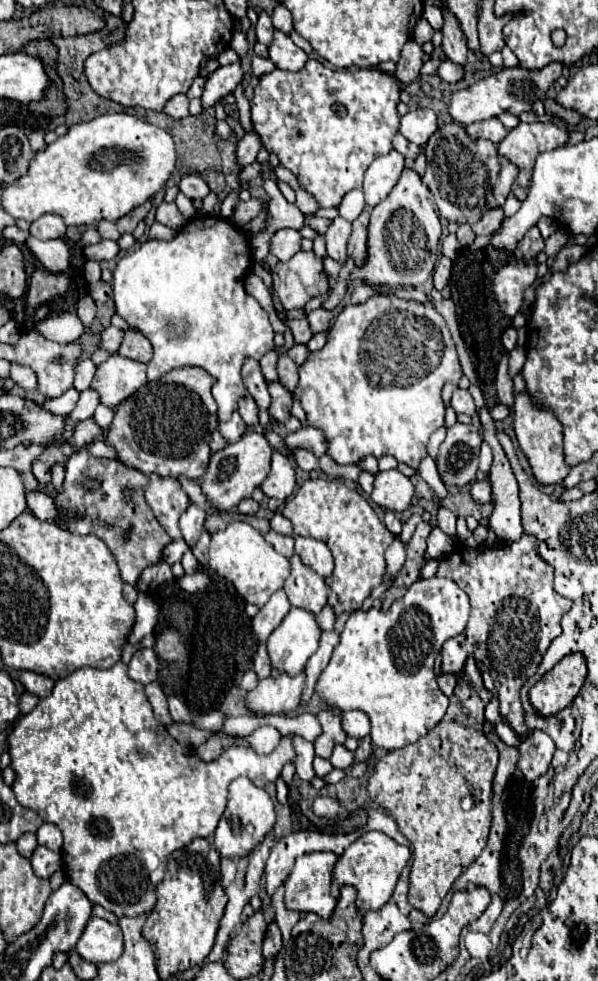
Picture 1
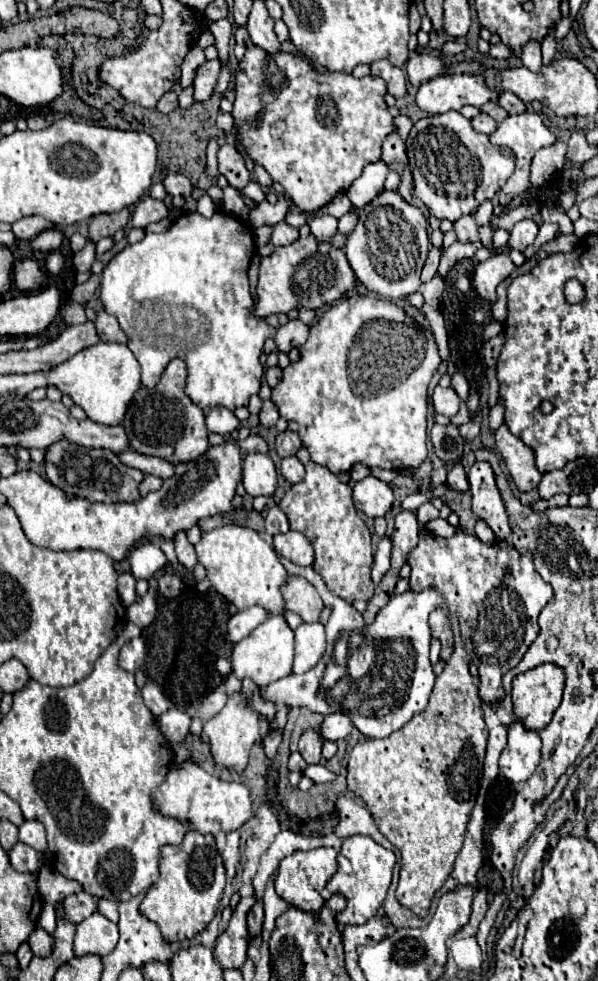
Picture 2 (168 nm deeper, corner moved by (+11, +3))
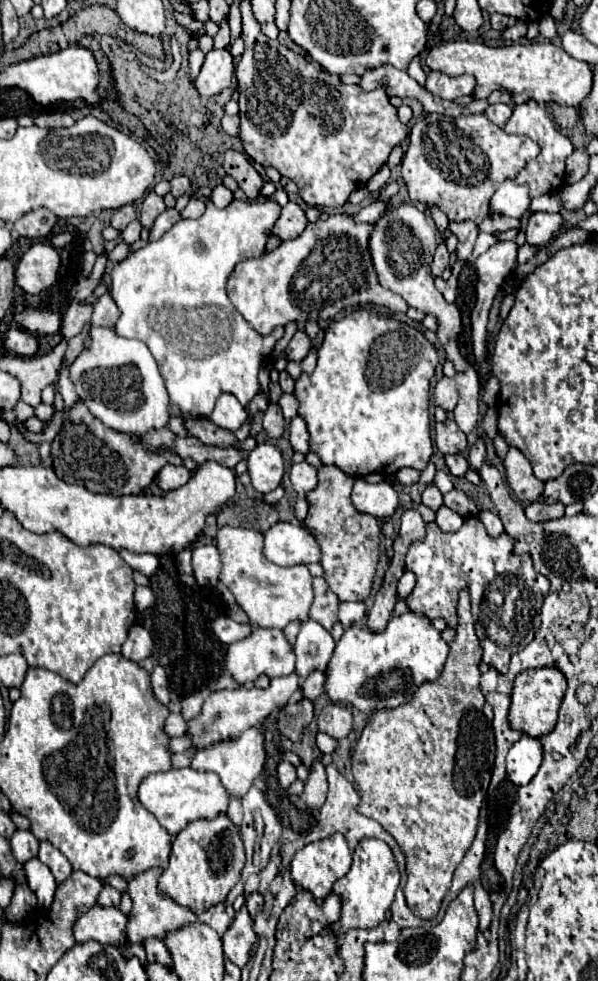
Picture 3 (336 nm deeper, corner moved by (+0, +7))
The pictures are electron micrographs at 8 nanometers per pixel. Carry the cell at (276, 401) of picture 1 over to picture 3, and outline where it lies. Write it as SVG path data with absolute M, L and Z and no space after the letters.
M270 404L268 410L264 412L264 420L262 420L262 428L270 438L280 438L284 432L284 416L278 404Z

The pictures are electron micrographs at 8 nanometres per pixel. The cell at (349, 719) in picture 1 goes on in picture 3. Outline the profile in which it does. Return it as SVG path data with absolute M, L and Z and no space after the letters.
M328 704L318 716L318 730L330 734L334 740L342 740L352 730L352 712L338 704Z

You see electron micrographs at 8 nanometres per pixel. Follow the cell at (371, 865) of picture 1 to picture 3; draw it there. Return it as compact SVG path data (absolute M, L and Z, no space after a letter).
M362 840L354 850L354 862L350 872L336 880L332 892L342 898L342 912L340 912L340 930L348 932L352 928L374 928L386 920L386 912L394 900L396 888L400 884L400 872L396 860L382 840Z

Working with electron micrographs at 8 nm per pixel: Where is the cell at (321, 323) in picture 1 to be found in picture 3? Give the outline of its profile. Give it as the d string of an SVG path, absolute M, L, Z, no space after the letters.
M296 332L286 348L286 360L302 362L310 352L310 348L312 348L312 340L306 336L306 332Z

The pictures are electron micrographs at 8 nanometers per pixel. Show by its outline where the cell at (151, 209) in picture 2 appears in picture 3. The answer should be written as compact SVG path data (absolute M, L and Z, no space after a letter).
M148 192L144 202L142 202L142 210L140 210L140 222L144 228L152 228L154 220L158 218L158 214L162 214L166 210L164 200L156 194L156 192Z

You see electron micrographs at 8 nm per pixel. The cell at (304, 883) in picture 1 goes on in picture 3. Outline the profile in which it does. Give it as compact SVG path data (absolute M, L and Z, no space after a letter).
M332 834L324 840L318 840L318 842L312 842L312 844L306 844L292 860L290 864L290 874L292 874L292 880L296 884L300 884L304 890L308 890L314 900L318 900L318 904L322 904L322 900L332 892L332 884L342 878L344 874L348 874L352 866L352 852L346 844L346 838L342 834Z

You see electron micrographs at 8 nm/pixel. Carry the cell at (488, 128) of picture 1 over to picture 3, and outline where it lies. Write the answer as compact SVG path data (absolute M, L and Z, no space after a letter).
M492 104L492 106L486 108L484 114L486 114L494 124L498 124L500 128L504 128L506 120L512 116L512 108L510 108L508 104Z

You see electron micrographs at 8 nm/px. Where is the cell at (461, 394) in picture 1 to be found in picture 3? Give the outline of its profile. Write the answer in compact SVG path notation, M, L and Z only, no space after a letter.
M442 376L436 386L434 386L434 402L446 412L452 412L456 402L458 402L458 392L456 392L456 382L454 378Z

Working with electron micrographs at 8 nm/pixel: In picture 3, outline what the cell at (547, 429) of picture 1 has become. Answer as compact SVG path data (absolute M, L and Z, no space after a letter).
M510 448L506 458L504 458L504 468L506 468L506 482L514 496L522 502L536 502L542 496L544 482L540 482L530 468L530 462L522 452L516 448Z

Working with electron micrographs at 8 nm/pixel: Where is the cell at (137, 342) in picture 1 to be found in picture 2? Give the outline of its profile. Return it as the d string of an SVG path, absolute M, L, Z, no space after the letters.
M97 312L97 320L95 320L99 338L103 342L119 342L119 344L127 344L127 334L121 330L119 322L115 320L115 316L107 314L107 312Z

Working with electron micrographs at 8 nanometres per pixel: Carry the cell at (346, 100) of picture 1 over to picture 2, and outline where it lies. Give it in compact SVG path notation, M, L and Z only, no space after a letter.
M253 44L247 46L247 54L245 58L239 62L237 66L237 74L235 74L235 106L233 106L233 118L235 118L235 126L237 126L237 132L239 132L239 138L241 138L241 144L245 146L245 150L249 152L249 156L253 158L255 164L261 164L269 176L279 182L283 188L285 188L285 196L301 210L301 212L317 212L321 206L325 206L335 194L341 194L341 192L347 192L349 186L353 184L353 180L361 174L363 166L369 164L371 160L379 160L381 158L381 142L387 134L391 134L395 128L393 128L393 116L389 114L389 108L385 104L385 94L387 94L387 88L385 88L385 82L379 78L379 76L365 76L365 78L355 78L353 74L345 74L345 72L317 72L309 62L305 62L303 58L299 56L293 56L293 54L285 54L285 52L279 52L279 56L275 58L269 58L267 52L263 52L261 48L255 48Z

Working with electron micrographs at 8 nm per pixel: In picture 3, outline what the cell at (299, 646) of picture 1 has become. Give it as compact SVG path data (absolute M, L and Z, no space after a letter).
M256 628L248 638L230 644L222 660L224 674L232 676L238 684L254 682L260 674L268 674L270 678L288 676L294 672L294 664L296 664L296 656L292 652L292 646L284 638L284 632L270 632L264 628Z

